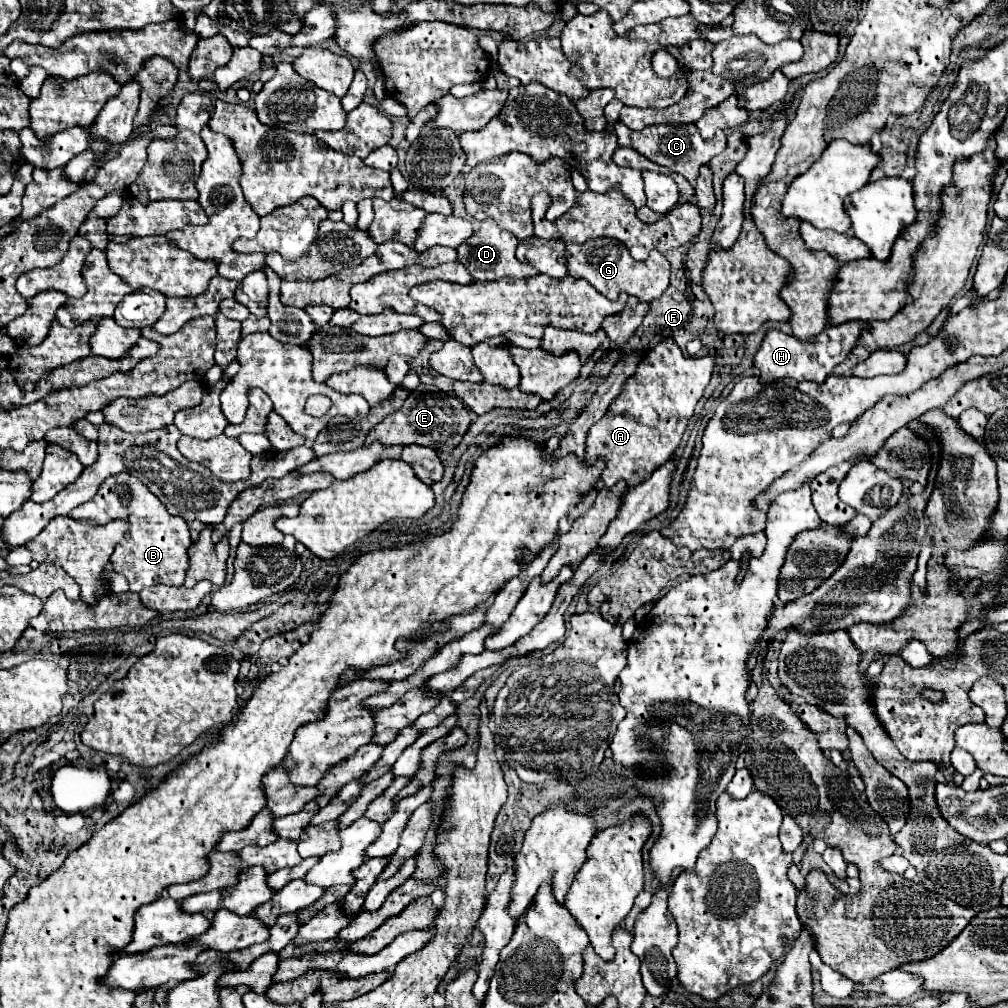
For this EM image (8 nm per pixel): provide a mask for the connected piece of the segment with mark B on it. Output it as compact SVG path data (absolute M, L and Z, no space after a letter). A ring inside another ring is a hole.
M122 472L106 478L96 496L70 512L72 518L88 518L96 524L106 524L114 518L124 518L132 524L130 528L130 542L120 542L114 548L114 570L128 580L130 592L142 592L154 584L170 584L180 586L184 584L186 570L188 570L188 546L190 546L190 528L188 524L168 514L164 504L142 484L138 478Z

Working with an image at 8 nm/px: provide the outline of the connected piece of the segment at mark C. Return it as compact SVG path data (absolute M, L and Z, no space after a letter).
M622 122L614 124L616 136L618 136L618 146L628 146L638 150L642 156L650 158L652 162L670 168L676 174L682 174L686 180L694 182L698 178L698 168L702 164L708 164L716 154L720 154L726 148L726 136L724 132L716 132L714 138L704 140L700 132L696 130L694 124L680 124L680 126L648 126L646 130L630 130Z

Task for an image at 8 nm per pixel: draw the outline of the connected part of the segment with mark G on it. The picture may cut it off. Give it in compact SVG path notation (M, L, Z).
M594 238L584 244L568 242L566 268L570 276L588 280L600 294L604 294L610 300L616 300L620 292L626 292L636 296L640 302L652 302L654 298L660 298L664 294L664 290L668 288L668 278L670 278L670 264L662 252L652 250L648 260L636 262L628 254L626 246L612 238Z

